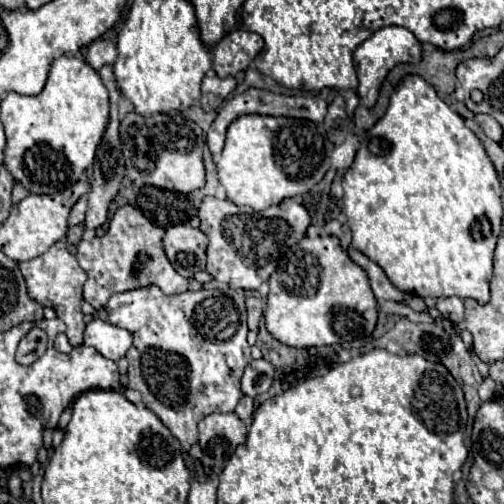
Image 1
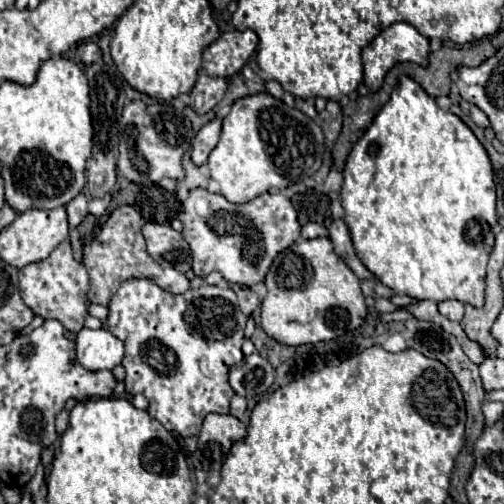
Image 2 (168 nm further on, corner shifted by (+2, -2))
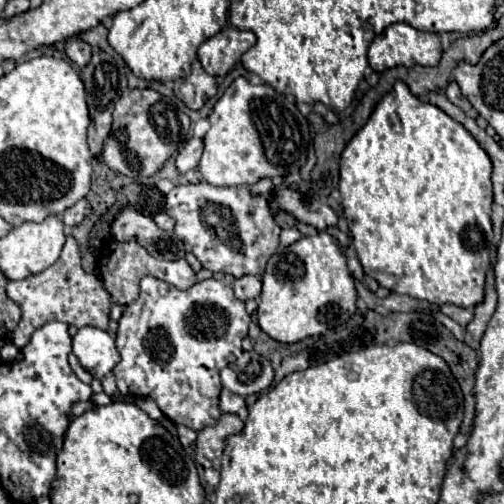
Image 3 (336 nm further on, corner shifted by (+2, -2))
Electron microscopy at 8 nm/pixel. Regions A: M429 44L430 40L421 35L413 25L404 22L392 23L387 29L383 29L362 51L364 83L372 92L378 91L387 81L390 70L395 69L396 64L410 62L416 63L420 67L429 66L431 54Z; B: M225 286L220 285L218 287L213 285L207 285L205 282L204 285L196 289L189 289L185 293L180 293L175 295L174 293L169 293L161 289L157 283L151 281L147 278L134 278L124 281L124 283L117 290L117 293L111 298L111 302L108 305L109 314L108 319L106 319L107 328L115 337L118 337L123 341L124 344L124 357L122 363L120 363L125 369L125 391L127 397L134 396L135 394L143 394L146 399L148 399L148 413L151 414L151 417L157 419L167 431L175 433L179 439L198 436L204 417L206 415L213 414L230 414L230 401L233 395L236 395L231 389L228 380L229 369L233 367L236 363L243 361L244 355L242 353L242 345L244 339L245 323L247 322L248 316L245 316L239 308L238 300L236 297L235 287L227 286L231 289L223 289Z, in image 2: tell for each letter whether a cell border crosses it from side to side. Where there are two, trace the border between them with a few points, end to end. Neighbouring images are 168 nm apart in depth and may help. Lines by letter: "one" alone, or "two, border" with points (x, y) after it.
A: one
B: one

